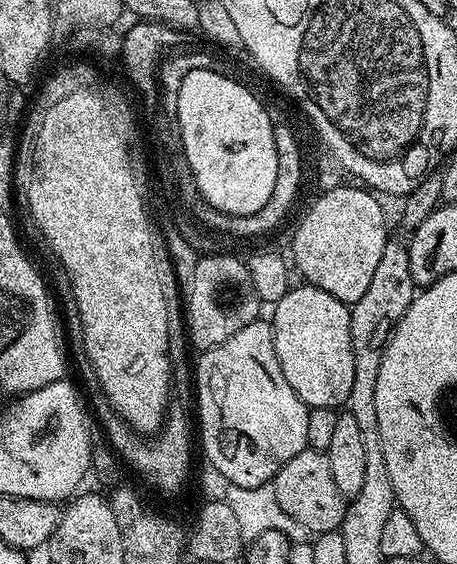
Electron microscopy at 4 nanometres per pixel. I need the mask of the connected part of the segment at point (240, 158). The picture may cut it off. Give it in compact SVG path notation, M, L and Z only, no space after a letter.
M191 69L188 72L186 79L182 79L182 87L174 93L174 99L176 99L174 119L180 124L180 138L184 144L186 159L194 171L194 179L198 183L198 191L204 196L206 203L210 203L210 207L230 215L254 215L260 211L270 199L270 195L274 195L274 182L278 180L278 147L274 147L274 125L270 121L270 115L267 114L265 102L263 100L259 101L246 86L239 85L234 78L227 77L222 71L204 71L202 69Z

